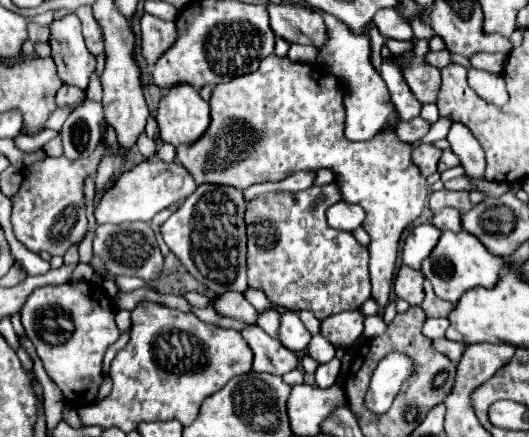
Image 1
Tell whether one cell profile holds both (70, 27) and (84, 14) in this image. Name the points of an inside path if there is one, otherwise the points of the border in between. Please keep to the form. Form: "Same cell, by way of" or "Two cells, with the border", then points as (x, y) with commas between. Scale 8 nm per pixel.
Two cells, with the border (74, 13), (81, 21), (86, 47), (96, 57)

